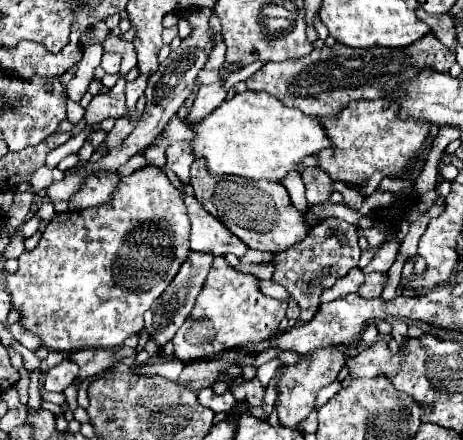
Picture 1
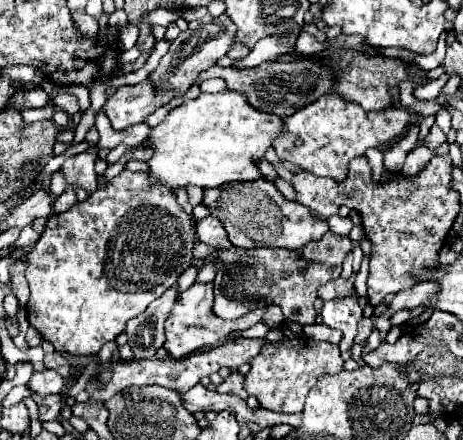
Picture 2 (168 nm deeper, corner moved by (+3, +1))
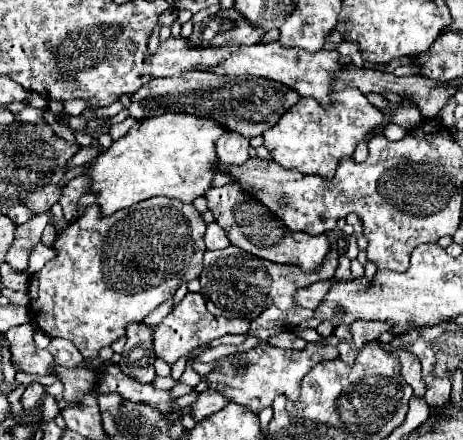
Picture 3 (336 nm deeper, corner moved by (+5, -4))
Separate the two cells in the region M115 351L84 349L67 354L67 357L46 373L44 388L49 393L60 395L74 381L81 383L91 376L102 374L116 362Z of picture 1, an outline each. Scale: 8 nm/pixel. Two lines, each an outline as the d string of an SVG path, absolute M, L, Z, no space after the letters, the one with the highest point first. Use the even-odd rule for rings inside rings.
M84 349L67 354L67 358L71 358L80 367L76 382L81 383L112 368L116 362L119 362L114 352L106 349Z
M65 357L60 364L47 371L44 388L49 393L60 395L76 381L79 372L80 367L76 365L76 362Z

